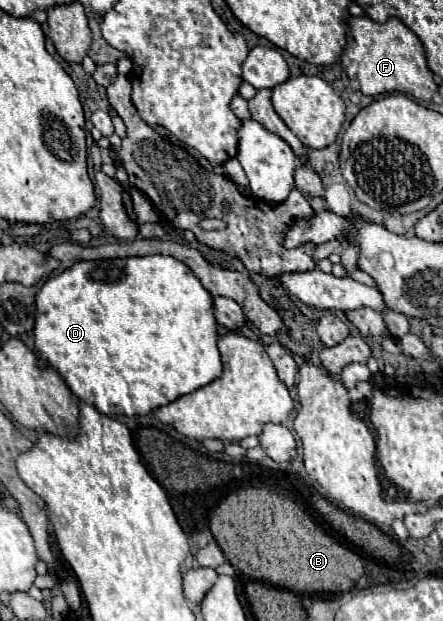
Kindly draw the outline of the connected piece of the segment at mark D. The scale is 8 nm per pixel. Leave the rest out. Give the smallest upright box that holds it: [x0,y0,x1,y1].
[35,255,221,417]

